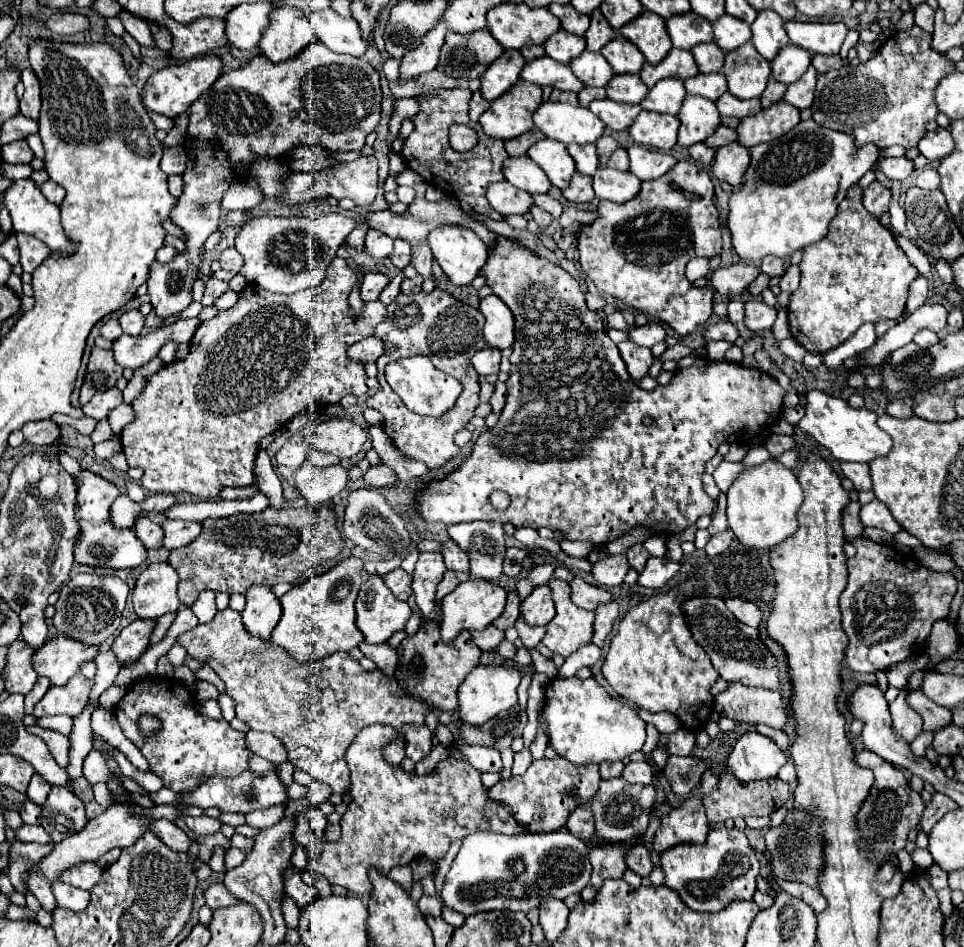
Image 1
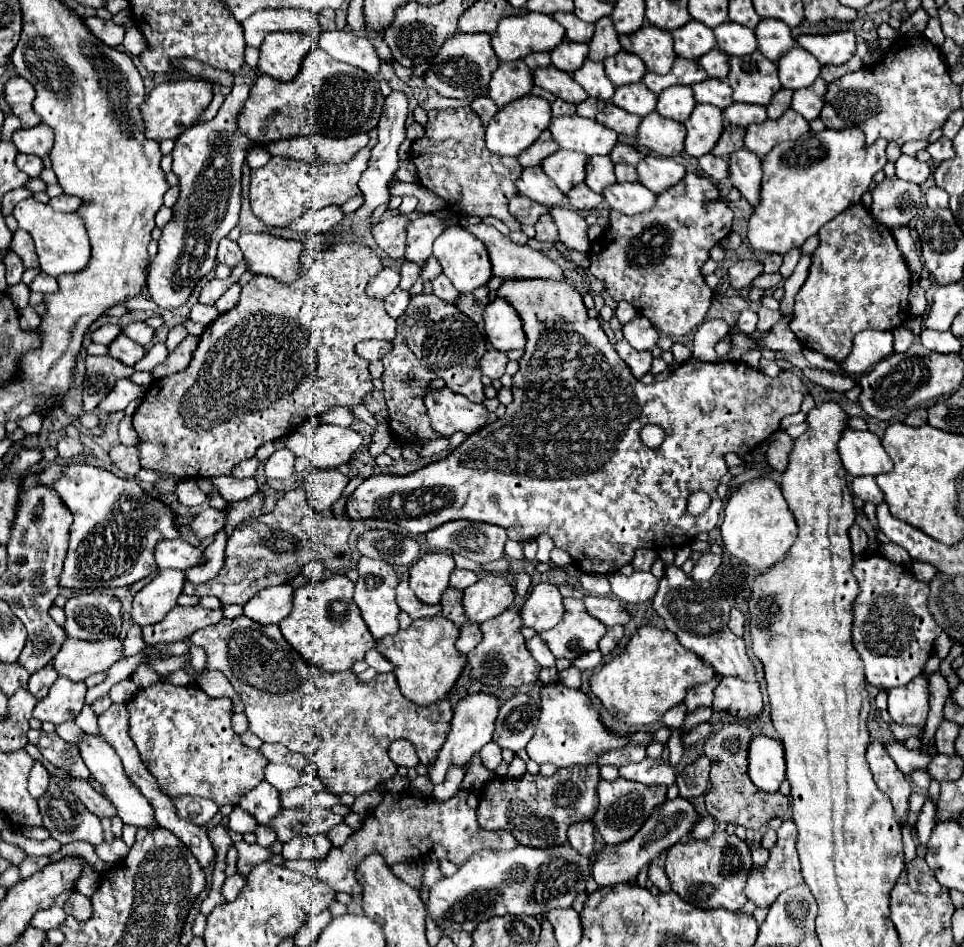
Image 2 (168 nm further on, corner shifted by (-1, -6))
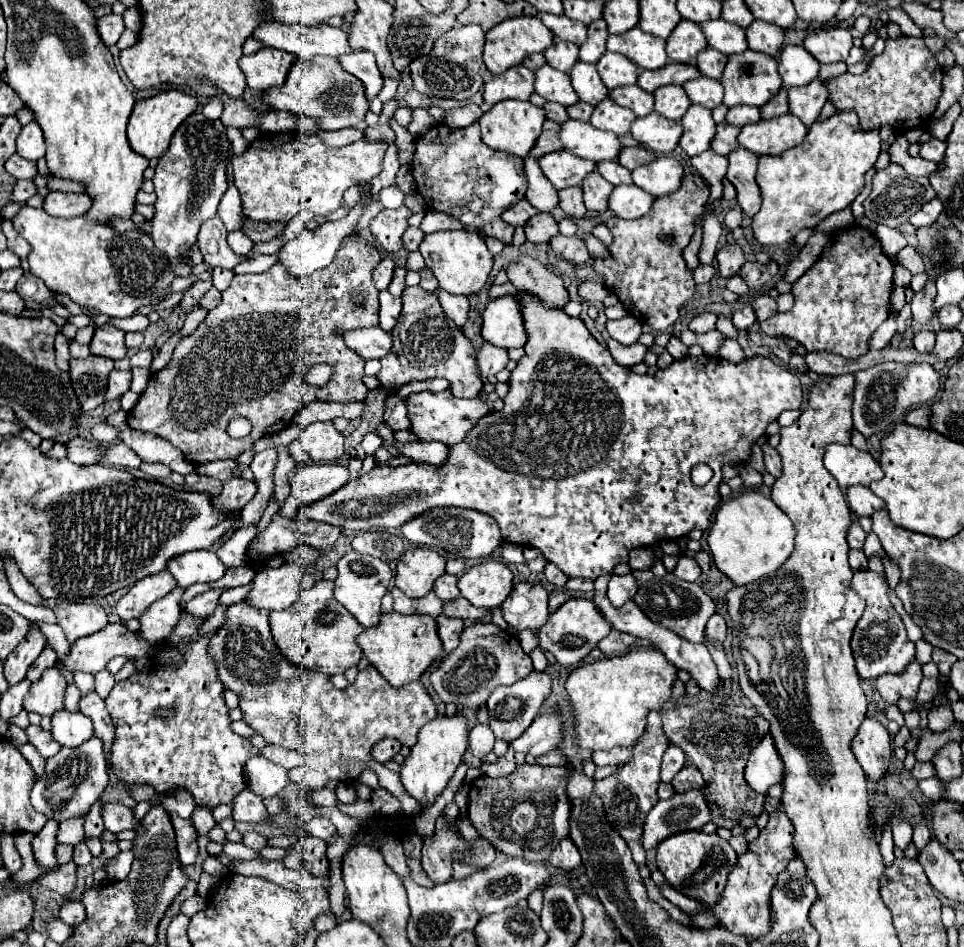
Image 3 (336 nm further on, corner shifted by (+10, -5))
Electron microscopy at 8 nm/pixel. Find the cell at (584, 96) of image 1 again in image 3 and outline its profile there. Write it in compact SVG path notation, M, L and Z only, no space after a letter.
M576 102L576 104L568 106L566 112L568 112L568 116L574 118L574 120L588 122L590 116L592 116L592 112L594 112L594 106L590 106L590 104L586 104L586 102Z

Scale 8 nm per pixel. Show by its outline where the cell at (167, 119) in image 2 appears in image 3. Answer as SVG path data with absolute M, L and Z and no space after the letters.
M180 90L160 92L152 98L136 102L132 116L130 116L130 122L128 122L130 148L148 160L160 158L168 150L172 134L176 132L176 128L196 110L196 106L198 106L198 100L186 92L180 92Z

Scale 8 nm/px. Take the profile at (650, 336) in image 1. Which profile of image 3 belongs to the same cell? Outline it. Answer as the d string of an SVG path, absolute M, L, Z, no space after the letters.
M626 316L626 318L620 318L620 320L608 320L606 322L606 330L620 344L630 346L642 334L642 324L634 316Z

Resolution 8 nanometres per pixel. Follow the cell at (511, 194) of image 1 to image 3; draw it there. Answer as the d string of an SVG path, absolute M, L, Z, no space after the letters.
M520 200L512 208L508 208L502 218L504 218L504 222L508 222L512 226L524 226L536 214L538 214L536 208L532 208L532 204L528 204L528 200Z

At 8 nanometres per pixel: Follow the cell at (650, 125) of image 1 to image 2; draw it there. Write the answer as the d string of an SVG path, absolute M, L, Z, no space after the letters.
M655 111L645 115L637 129L637 145L661 157L677 157L683 151L683 141L685 141L683 123L665 119Z

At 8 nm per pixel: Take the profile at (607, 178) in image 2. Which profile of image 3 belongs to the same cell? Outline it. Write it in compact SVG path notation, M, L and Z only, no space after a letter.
M592 172L588 180L584 180L582 190L584 190L584 206L592 212L606 212L608 210L608 196L612 192L612 184L608 184L598 172Z

